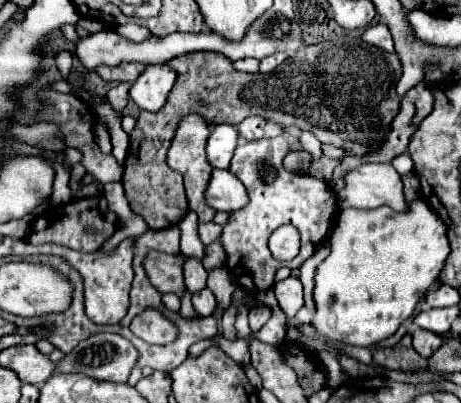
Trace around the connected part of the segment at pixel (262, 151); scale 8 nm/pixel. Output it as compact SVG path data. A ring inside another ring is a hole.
M287 133L273 139L263 137L253 143L239 141L229 165L229 171L245 185L249 203L243 209L229 213L229 219L223 225L219 241L227 253L225 265L237 279L237 285L247 289L251 295L271 289L275 283L275 271L279 267L299 269L303 261L307 261L315 253L315 249L323 243L327 229L333 225L337 203L331 187L305 173L303 175L287 173L283 169L283 157L291 151L291 147L297 145L299 139ZM285 223L297 227L301 235L301 253L291 261L279 262L271 257L267 243L271 233Z

